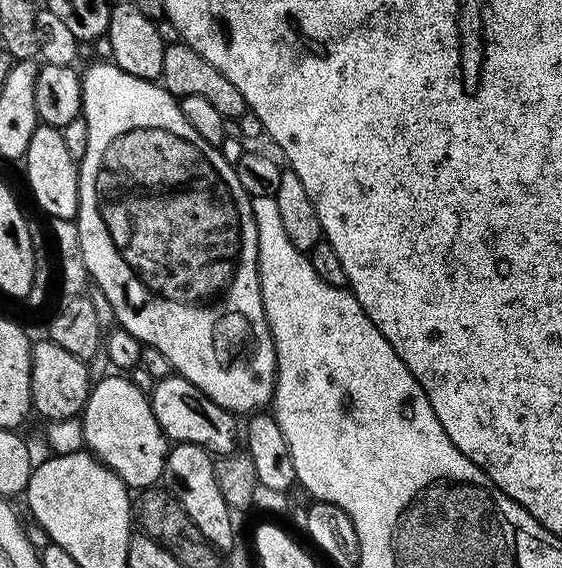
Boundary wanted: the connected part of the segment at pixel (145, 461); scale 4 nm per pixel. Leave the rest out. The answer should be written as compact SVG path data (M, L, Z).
M129 375L118 376L98 393L95 391L85 416L102 452L122 472L127 484L141 490L159 483L167 475L172 437L154 410L151 393L142 390Z

